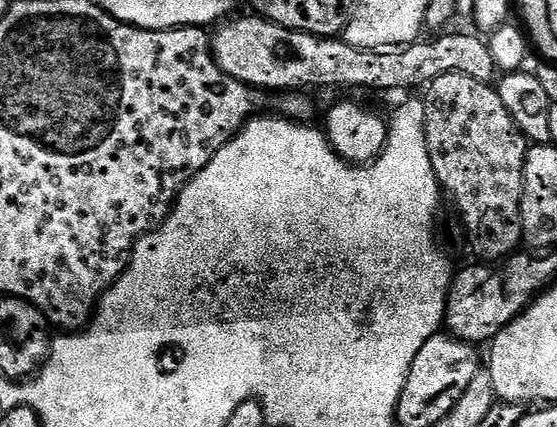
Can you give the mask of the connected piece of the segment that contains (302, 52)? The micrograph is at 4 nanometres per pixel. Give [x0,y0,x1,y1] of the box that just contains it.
[212,16,496,92]

